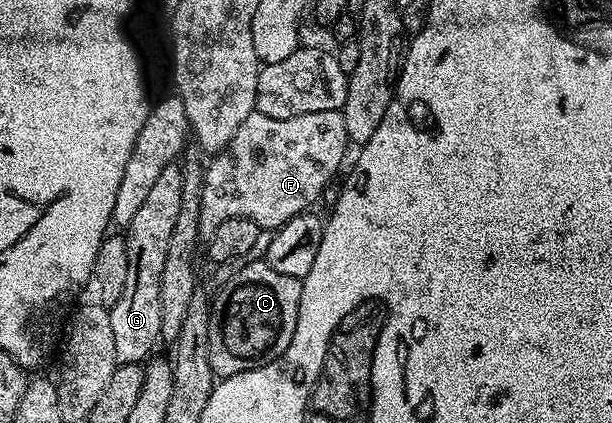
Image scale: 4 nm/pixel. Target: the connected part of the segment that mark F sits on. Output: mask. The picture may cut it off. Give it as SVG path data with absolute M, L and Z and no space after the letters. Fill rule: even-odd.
M341 109L315 111L288 119L272 119L257 111L250 113L248 119L236 127L236 135L232 135L222 152L213 154L211 161L214 162L205 166L200 195L199 238L209 239L224 219L252 219L259 230L273 231L288 223L288 219L307 212L313 206L310 204L325 191L326 184L337 175L346 157L346 148L348 142Z

